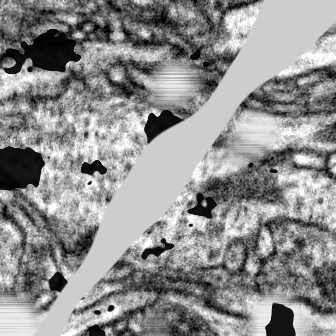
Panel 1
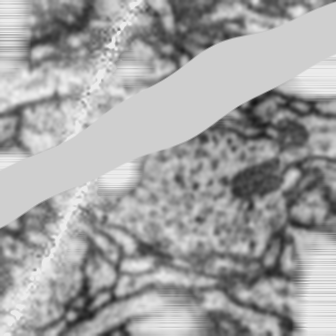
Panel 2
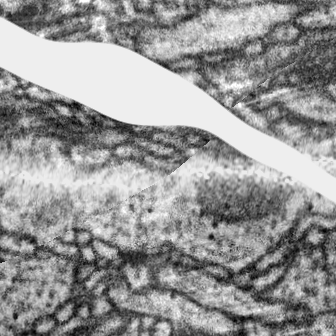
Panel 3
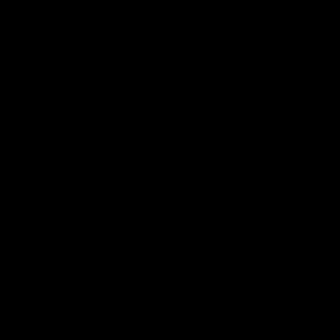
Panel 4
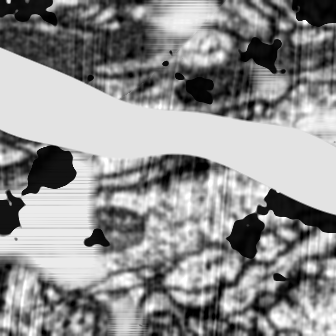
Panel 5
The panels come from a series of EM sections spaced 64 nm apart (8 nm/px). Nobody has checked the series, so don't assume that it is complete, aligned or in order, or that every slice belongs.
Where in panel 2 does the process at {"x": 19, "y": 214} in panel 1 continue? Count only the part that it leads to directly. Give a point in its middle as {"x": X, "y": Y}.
{"x": 101, "y": 276}

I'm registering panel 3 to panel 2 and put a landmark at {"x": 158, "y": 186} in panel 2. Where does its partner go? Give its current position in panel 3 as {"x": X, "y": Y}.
{"x": 94, "y": 205}

